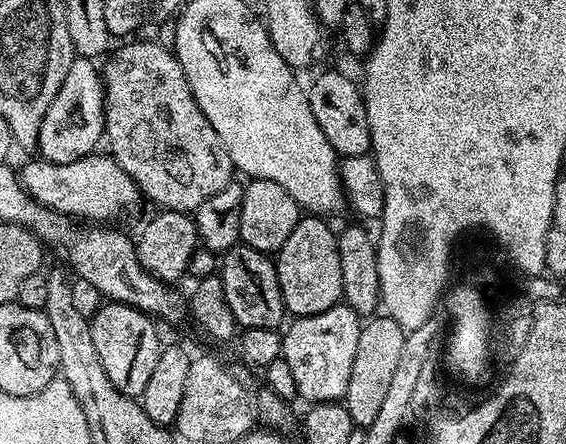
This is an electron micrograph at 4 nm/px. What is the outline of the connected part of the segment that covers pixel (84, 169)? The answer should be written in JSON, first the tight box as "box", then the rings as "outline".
{"box":[19,154,142,222],"outline":[[[85,154],[82,158],[65,164],[55,164],[46,159],[35,158],[36,160],[30,161],[29,164],[19,165],[20,185],[28,191],[30,198],[34,198],[42,206],[60,212],[66,217],[81,216],[84,222],[112,222],[115,216],[130,211],[139,200],[142,200],[142,193],[139,186],[130,178],[130,174],[122,170],[120,163],[111,154],[92,155],[96,154]]]}

